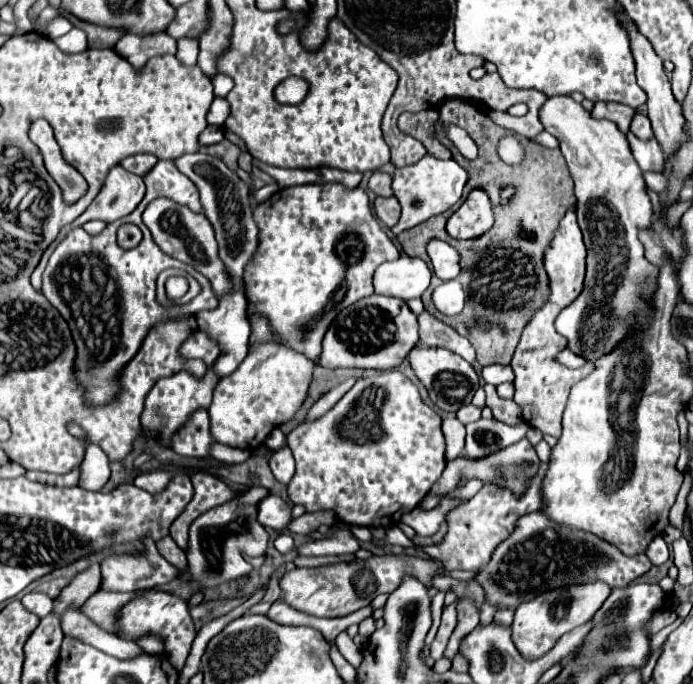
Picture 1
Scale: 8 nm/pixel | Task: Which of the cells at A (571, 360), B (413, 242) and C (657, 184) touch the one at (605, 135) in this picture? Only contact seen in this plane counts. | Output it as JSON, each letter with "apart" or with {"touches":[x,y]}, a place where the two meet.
{"A":{"touches":[579,354]},"B":{"touches":[565,160]},"C":{"touches":[643,179]}}

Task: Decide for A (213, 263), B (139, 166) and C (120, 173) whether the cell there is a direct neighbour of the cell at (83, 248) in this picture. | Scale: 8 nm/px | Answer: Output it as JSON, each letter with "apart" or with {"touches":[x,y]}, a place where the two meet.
{"A":{"touches":[149,229]},"B":{"touches":[151,169]},"C":{"touches":[135,207]}}

